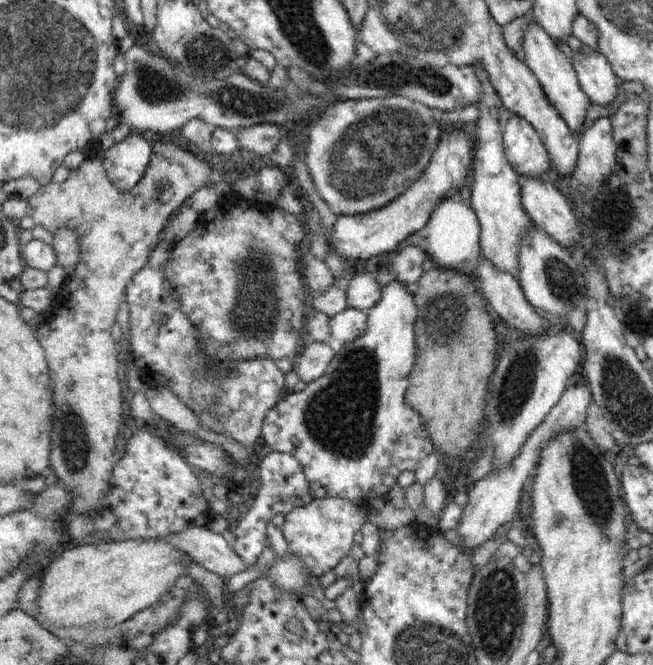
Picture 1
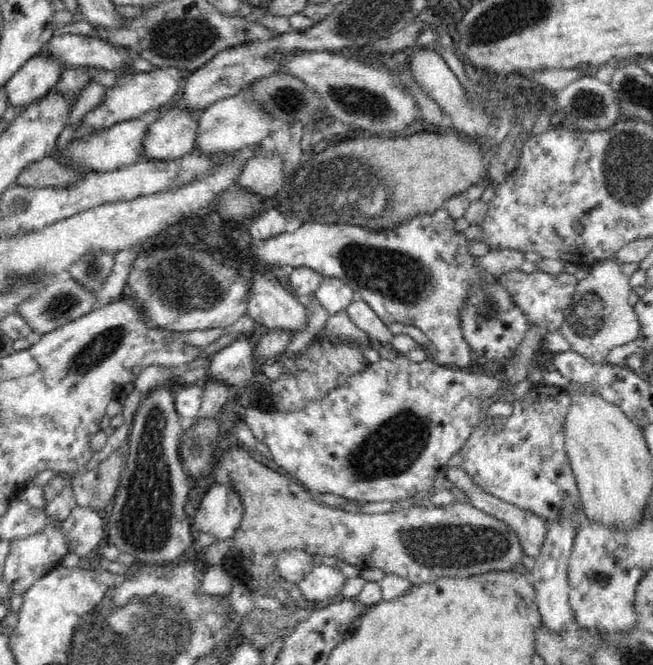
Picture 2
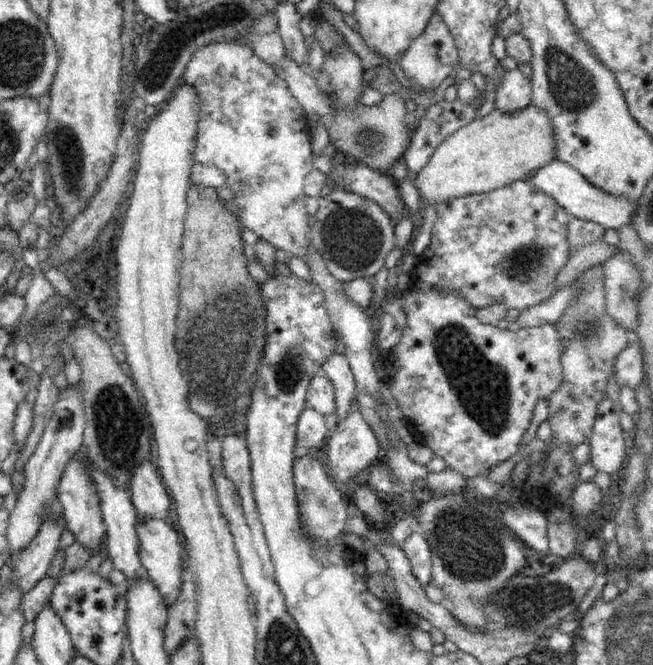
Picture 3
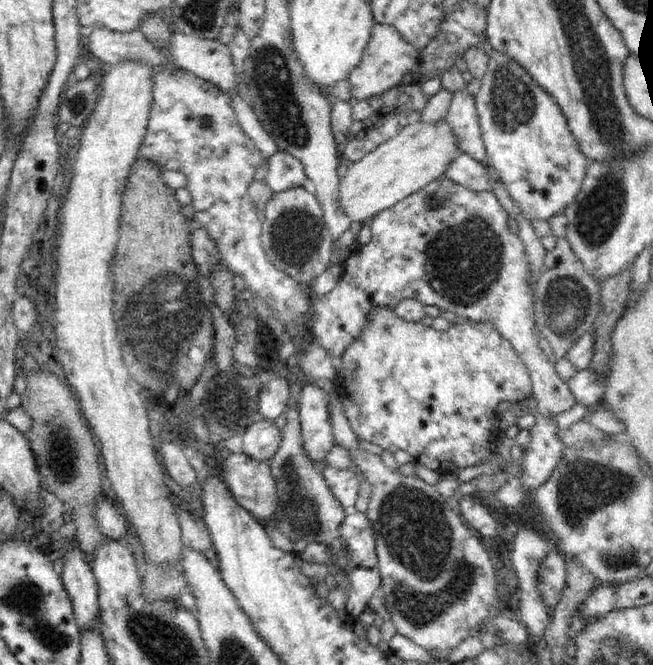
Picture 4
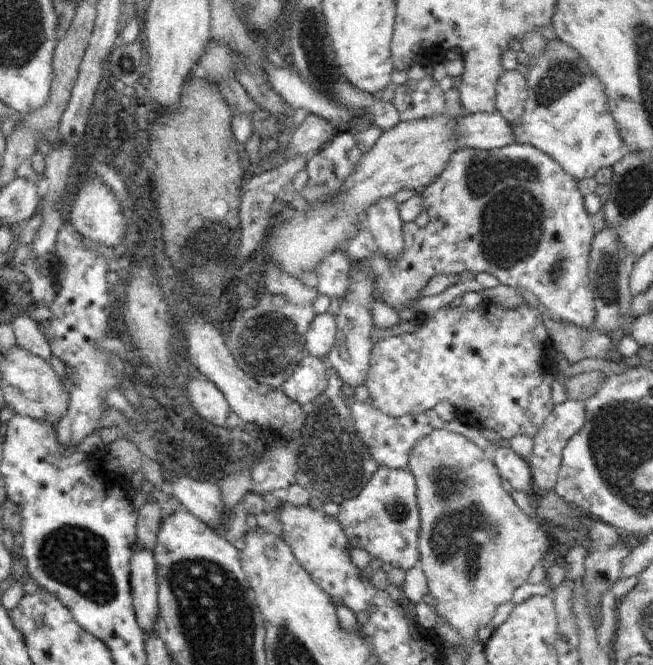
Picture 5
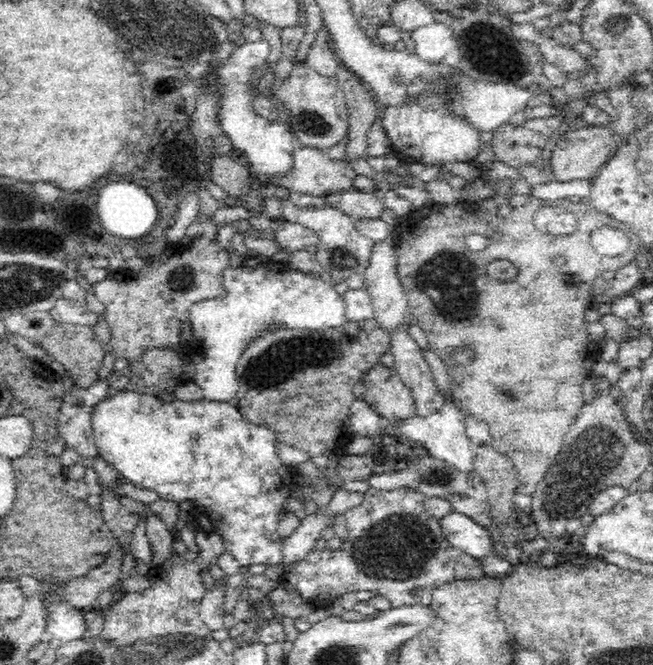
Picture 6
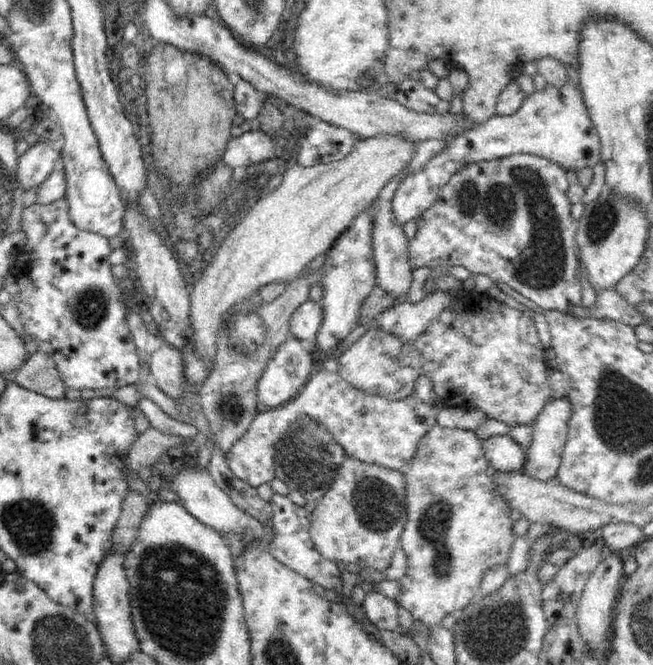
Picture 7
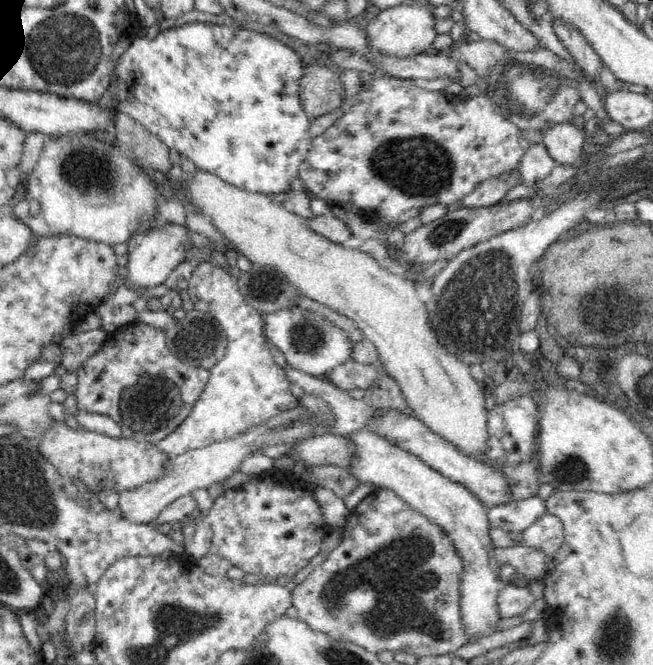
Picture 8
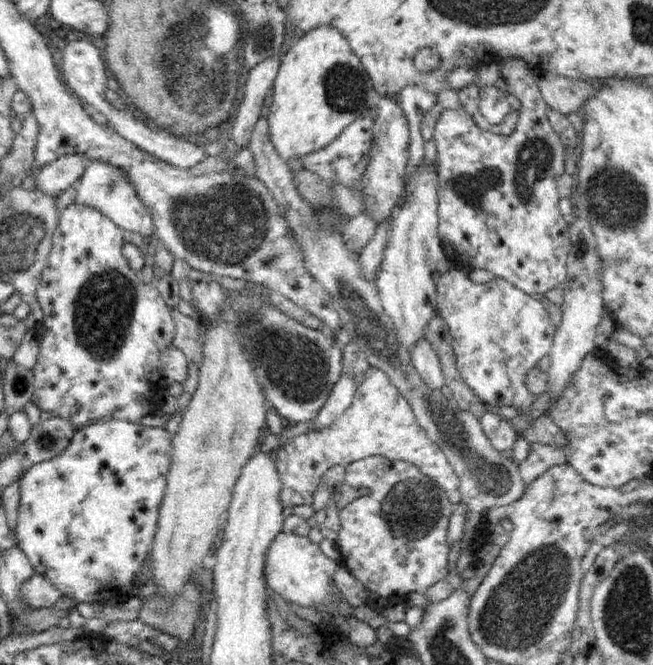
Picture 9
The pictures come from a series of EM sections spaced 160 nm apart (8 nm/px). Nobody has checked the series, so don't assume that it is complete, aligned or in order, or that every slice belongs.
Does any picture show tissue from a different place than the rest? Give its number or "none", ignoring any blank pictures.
6

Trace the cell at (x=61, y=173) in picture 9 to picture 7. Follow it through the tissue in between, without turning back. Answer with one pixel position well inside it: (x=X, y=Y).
(x=35, y=167)

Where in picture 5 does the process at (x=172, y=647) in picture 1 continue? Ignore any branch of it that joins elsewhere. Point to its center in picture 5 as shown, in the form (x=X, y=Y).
(x=511, y=91)

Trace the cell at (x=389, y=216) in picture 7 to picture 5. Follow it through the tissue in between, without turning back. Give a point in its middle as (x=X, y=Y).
(x=383, y=219)

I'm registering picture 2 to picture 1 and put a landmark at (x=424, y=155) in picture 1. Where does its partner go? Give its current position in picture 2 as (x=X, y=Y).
(x=169, y=247)

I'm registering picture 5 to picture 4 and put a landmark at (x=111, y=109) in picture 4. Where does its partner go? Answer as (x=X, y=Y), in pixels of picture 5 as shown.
(x=164, y=58)

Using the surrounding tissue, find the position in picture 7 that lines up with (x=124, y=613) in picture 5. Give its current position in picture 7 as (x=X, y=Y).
(x=84, y=588)

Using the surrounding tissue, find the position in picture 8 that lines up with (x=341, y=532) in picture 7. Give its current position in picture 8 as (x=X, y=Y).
(x=131, y=363)

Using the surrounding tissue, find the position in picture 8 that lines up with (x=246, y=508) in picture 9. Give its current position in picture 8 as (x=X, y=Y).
(x=200, y=248)

